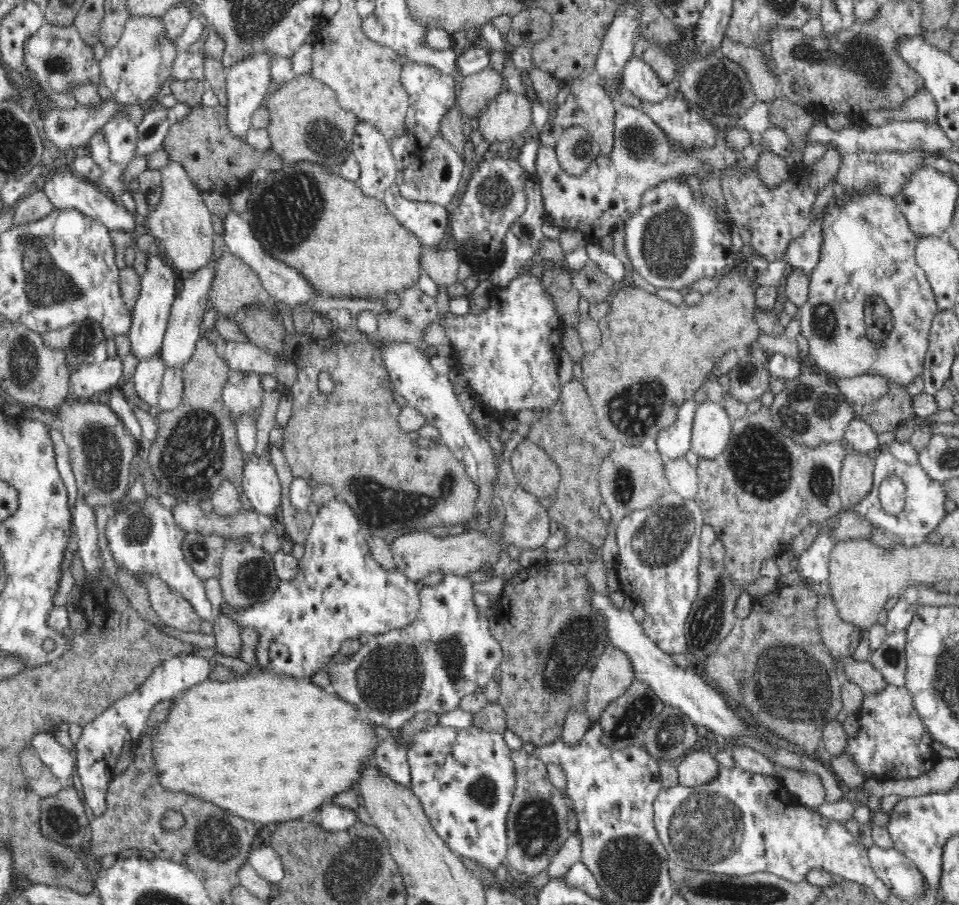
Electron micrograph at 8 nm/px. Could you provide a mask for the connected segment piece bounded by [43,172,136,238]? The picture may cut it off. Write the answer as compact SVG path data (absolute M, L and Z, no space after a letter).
M64 172L62 176L60 174L52 174L46 180L46 184L44 184L43 193L52 201L56 209L76 209L82 211L82 214L96 219L102 225L106 225L108 230L131 233L132 238L136 238L136 213L128 211L122 203L116 202L112 196L100 192L100 188L96 184L86 184L86 181L78 180L78 176L74 172Z

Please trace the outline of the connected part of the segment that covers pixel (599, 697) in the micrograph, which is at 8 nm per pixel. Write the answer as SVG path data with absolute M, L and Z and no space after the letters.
M608 643L598 659L588 686L585 712L591 722L597 722L601 713L628 689L635 674L630 657L618 646Z

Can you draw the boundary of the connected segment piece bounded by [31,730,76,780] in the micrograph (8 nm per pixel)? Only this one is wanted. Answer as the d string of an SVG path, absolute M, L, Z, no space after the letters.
M48 730L32 735L31 747L35 749L35 753L51 772L63 780L74 779L76 770L74 755L58 743L56 737L51 735Z

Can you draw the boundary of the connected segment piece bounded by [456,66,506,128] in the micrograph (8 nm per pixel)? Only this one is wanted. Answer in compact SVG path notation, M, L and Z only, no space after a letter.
M492 66L459 77L458 83L456 106L459 107L464 128L468 127L467 118L477 117L490 101L506 90L502 73Z

